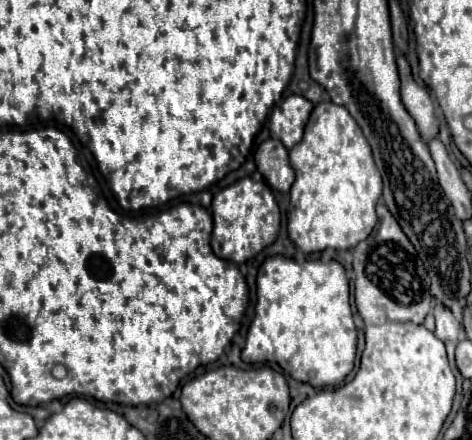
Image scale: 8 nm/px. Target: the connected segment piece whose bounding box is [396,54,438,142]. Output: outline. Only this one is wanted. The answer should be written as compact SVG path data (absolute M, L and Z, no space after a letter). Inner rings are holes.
M398 54L396 62L398 62L398 72L400 72L400 82L402 82L402 88L400 88L402 102L406 110L412 114L412 118L416 120L422 140L428 142L430 138L438 136L438 120L434 114L434 102L430 100L430 94L414 82L406 56Z

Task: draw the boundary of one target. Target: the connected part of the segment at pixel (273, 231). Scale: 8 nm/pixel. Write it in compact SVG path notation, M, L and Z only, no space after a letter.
M242 178L236 184L218 192L210 206L214 218L212 230L212 250L218 258L232 260L236 264L254 258L260 250L270 246L280 228L280 210L272 196L272 190L264 182L254 182L252 178Z

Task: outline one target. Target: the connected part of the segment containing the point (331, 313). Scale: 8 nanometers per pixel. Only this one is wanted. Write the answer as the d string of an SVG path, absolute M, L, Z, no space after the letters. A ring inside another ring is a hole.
M272 256L260 266L256 316L242 350L246 364L276 362L288 376L314 388L338 386L354 368L356 342L348 278L338 262L298 264L286 256Z

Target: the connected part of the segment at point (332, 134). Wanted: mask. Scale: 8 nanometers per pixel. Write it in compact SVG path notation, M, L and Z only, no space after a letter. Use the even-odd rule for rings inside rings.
M320 102L314 106L304 130L304 138L290 150L290 164L296 172L296 182L290 190L292 200L288 212L288 234L304 254L322 252L326 248L350 250L370 236L378 220L374 208L382 194L382 178L376 170L372 150L360 126L344 106L332 102Z

